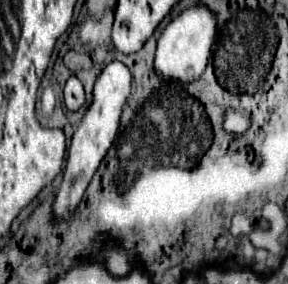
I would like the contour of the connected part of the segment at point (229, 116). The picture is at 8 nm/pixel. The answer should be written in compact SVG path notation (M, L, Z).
M226 111L226 119L224 119L224 129L234 133L238 129L238 133L244 133L248 129L248 117L240 111Z

